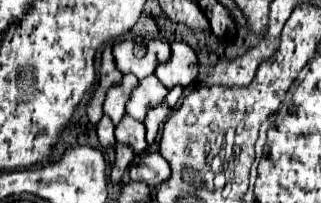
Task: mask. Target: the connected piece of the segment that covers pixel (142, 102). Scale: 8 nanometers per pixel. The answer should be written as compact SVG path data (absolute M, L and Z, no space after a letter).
M146 76L132 90L130 100L126 102L126 112L132 118L142 122L148 108L160 104L160 100L164 100L166 94L168 94L168 88L164 88L164 84L160 84L160 80L156 80L156 76Z

